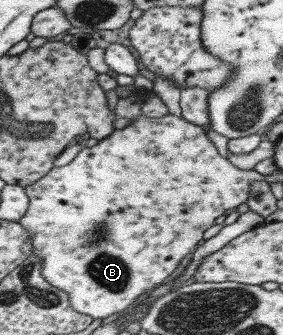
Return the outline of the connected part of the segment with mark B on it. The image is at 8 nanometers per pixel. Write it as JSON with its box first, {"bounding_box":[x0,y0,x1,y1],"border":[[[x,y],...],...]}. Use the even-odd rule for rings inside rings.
{"bounding_box":[17,113,264,319],"border":[[[170,113],[158,118],[138,115],[132,118],[126,127],[114,129],[106,138],[98,140],[95,146],[82,148],[68,164],[52,167],[36,182],[23,187],[28,197],[28,206],[17,223],[22,225],[22,228],[26,229],[30,235],[32,253],[42,259],[42,270],[40,270],[42,277],[52,284],[52,287],[66,292],[68,303],[76,312],[89,316],[91,319],[102,319],[129,309],[155,287],[173,277],[180,270],[178,264],[181,264],[183,258],[190,257],[196,244],[202,240],[202,232],[215,224],[214,220],[226,210],[232,210],[239,204],[244,204],[246,196],[250,194],[250,184],[256,180],[263,181],[264,175],[254,169],[241,170],[232,166],[227,159],[217,154],[217,149],[202,129],[186,122],[182,117]]]}

